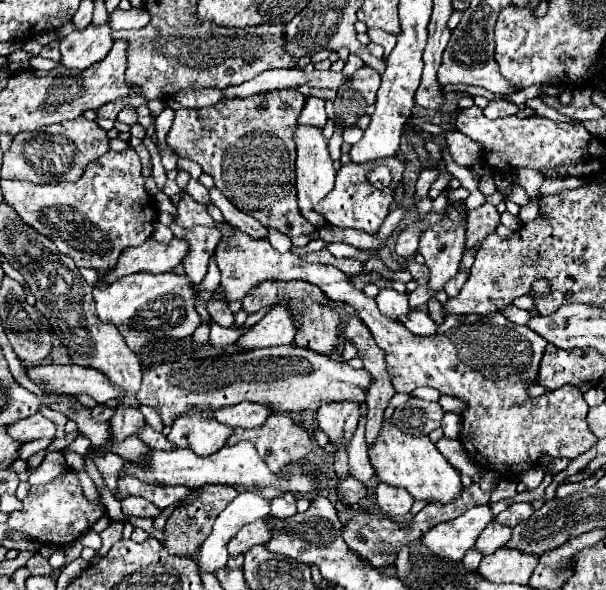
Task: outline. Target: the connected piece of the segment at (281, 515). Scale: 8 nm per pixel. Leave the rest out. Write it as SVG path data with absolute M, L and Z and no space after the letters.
M282 495L270 503L270 515L278 519L288 519L296 513L296 499L294 495Z

